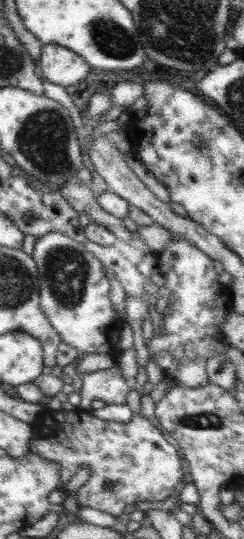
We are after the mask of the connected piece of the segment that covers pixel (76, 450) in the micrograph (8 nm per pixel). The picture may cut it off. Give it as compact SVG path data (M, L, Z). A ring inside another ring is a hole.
M43 406L31 424L33 431L28 449L47 461L59 464L62 489L81 465L87 465L91 469L89 480L78 488L79 507L91 507L117 519L129 504L144 501L164 502L173 495L178 483L188 478L175 446L169 444L161 430L155 428L142 415L135 413L131 421L119 423L99 419L92 410L79 407L56 413L48 406ZM105 481L111 481L115 486L111 489L105 488Z

